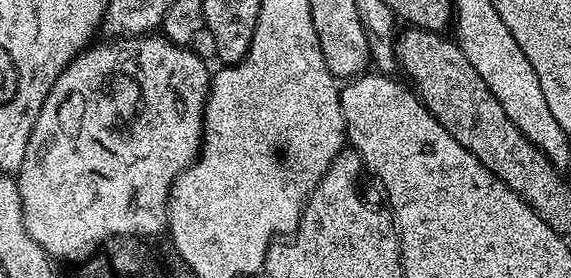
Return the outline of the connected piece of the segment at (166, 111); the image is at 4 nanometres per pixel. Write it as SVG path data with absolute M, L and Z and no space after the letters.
M119 36L114 40L103 40L98 44L92 44L87 49L81 51L69 65L63 69L61 76L57 76L57 84L53 84L53 88L49 92L49 96L45 96L45 104L39 109L37 116L37 124L33 124L33 132L29 136L29 148L25 148L25 160L21 164L21 168L17 172L17 181L21 188L21 212L25 212L25 228L29 228L29 234L33 236L33 240L37 240L37 244L41 244L41 248L45 248L45 252L50 254L52 259L71 258L70 260L79 260L91 253L96 246L100 246L102 242L107 241L112 236L144 236L143 234L159 234L167 230L167 201L171 195L171 185L177 180L177 176L182 170L186 170L196 158L199 157L199 151L203 145L203 109L207 103L207 94L211 91L212 71L207 71L208 63L197 57L186 46L178 46L162 36Z

